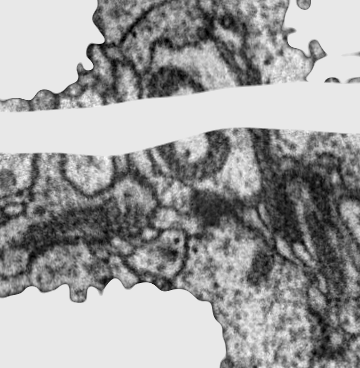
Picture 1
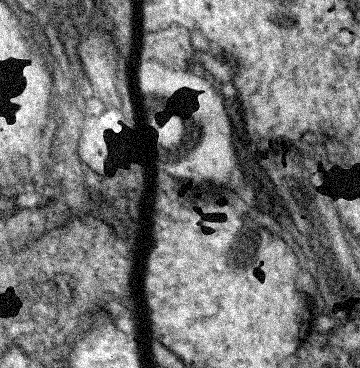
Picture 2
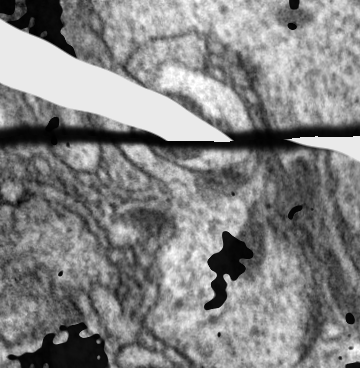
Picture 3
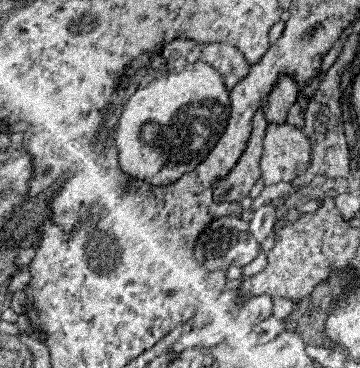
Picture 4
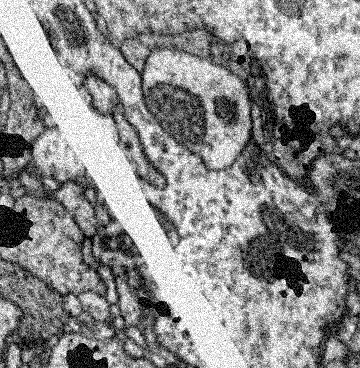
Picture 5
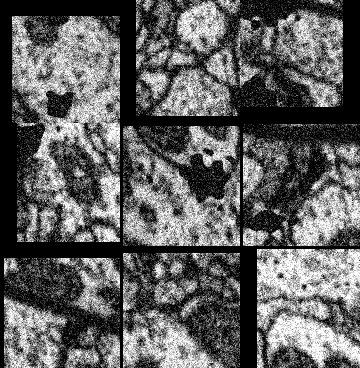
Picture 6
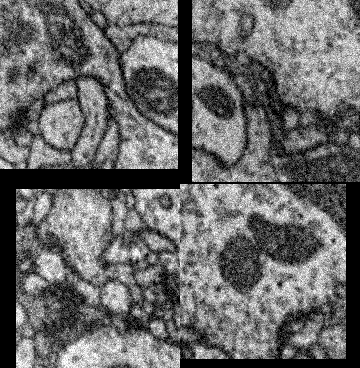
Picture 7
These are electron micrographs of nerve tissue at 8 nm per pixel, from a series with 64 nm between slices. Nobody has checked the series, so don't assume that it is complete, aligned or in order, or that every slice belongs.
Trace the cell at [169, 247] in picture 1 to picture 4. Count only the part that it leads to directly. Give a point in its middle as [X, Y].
[225, 242]

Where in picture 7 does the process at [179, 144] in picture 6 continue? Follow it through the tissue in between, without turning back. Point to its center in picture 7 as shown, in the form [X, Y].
[172, 84]

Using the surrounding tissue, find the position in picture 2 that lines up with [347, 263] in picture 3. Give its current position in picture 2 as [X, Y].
[348, 260]

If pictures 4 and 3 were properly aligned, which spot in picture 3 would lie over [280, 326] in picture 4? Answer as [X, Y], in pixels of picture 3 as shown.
[81, 317]

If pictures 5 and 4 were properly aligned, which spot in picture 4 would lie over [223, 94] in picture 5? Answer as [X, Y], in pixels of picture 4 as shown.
[153, 109]

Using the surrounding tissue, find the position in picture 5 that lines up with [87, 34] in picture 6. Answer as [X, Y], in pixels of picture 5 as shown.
[328, 2]

